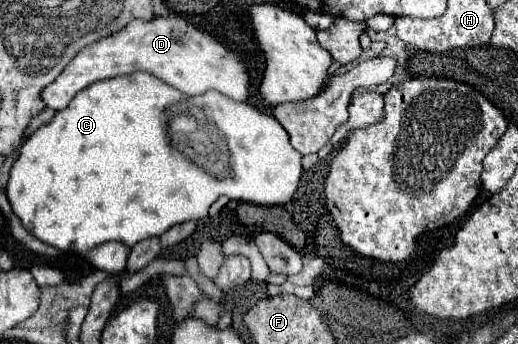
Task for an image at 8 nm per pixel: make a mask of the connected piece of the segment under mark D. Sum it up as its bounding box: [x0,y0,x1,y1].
[43,16,249,110]

